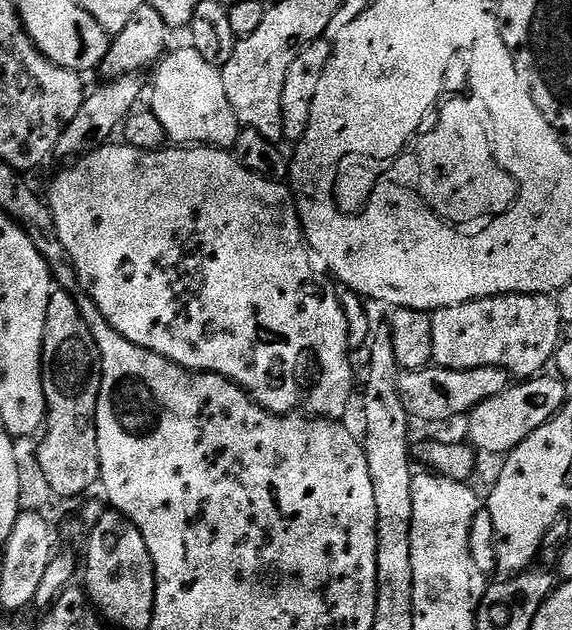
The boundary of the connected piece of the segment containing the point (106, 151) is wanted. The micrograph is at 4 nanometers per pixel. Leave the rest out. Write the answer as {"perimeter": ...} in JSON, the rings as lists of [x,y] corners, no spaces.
{"perimeter":[[[106,144],[93,154],[87,154],[84,158],[74,161],[70,170],[65,170],[53,182],[53,187],[47,193],[49,210],[53,213],[53,227],[57,229],[57,239],[63,244],[66,254],[69,256],[73,269],[77,271],[77,277],[80,285],[88,290],[93,302],[99,308],[99,312],[109,321],[111,328],[119,332],[131,344],[139,344],[139,348],[147,348],[167,360],[171,360],[176,366],[181,366],[185,370],[195,370],[202,374],[218,374],[229,379],[237,386],[241,387],[258,406],[269,410],[273,414],[295,414],[300,412],[305,416],[316,416],[330,420],[344,419],[345,409],[349,406],[349,401],[353,398],[353,366],[349,363],[349,330],[347,316],[344,314],[344,308],[341,306],[341,299],[338,291],[333,291],[325,282],[317,279],[317,274],[313,271],[314,259],[311,257],[311,250],[305,240],[305,231],[301,229],[301,218],[297,215],[297,203],[295,195],[288,185],[280,181],[273,181],[271,178],[261,177],[253,174],[236,158],[228,149],[214,148],[212,146],[193,146],[192,148],[162,148],[159,150],[136,150],[124,144]]]}

